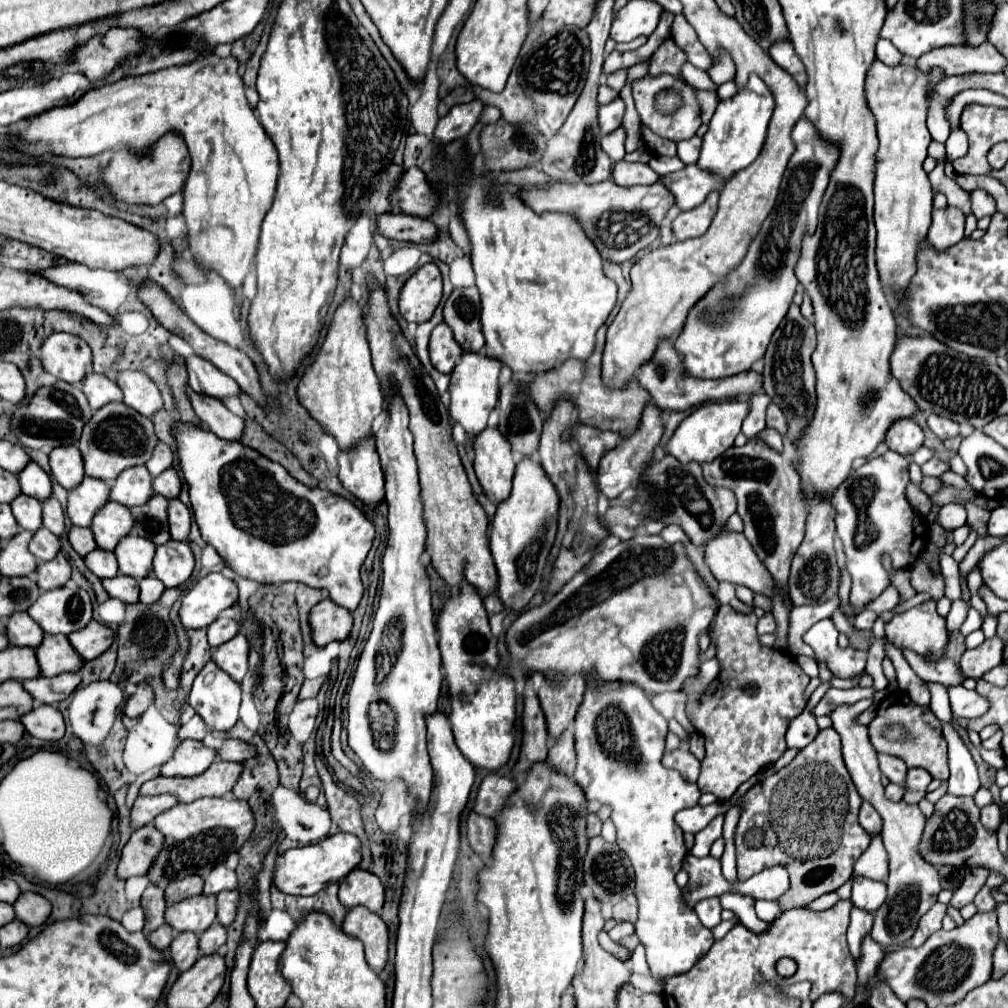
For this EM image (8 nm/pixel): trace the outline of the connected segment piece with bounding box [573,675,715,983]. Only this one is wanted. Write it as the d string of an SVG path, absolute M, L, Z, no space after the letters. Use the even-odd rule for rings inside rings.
M591 675L591 677L589 677L587 689L585 689L585 695L583 695L583 703L581 703L581 709L577 711L577 719L575 719L577 767L575 767L575 775L573 775L573 777L575 777L577 783L583 787L583 791L585 791L585 795L587 795L589 801L597 799L599 803L609 803L609 805L613 807L611 819L613 819L615 829L617 829L617 845L619 845L621 849L625 849L625 853L629 855L629 859L631 859L631 863L633 863L633 869L635 869L635 883L637 883L637 885L635 885L635 895L637 895L637 899L639 899L639 919L637 919L637 923L635 923L635 933L637 933L637 937L641 939L641 943L643 943L645 949L647 949L647 965L649 965L649 969L651 969L651 977L655 977L655 979L661 981L661 983L665 983L665 979L669 979L669 977L673 977L673 975L681 975L681 973L689 971L689 969L711 949L711 945L713 945L713 941L715 941L715 939L713 939L713 933L711 933L709 929L705 929L705 927L701 925L701 921L697 919L697 913L695 913L693 909L689 909L689 907L683 903L681 889L679 889L677 883L675 883L675 875L677 875L677 871L681 869L681 861L683 861L683 857L687 855L687 847L685 847L685 843L683 843L683 831L677 827L677 823L675 823L673 817L675 817L677 811L681 811L681 809L685 809L685 807L697 805L697 801L699 801L699 797L701 797L701 791L699 791L699 787L697 787L695 783L687 783L677 771L663 769L661 757L663 757L663 751L665 751L665 735L667 735L667 721L663 719L661 713L655 711L655 707L653 707L651 701L647 699L645 691L641 691L641 687L637 687L635 683L617 683L617 681L613 681L613 683L601 683L601 681L597 679L597 675Z

